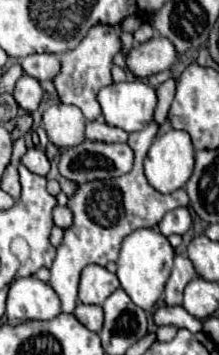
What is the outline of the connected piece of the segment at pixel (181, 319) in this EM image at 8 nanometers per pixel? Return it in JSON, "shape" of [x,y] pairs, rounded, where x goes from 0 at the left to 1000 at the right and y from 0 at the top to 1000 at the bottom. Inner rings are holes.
{"shape":[[[731,865],[703,876],[694,887],[703,915],[740,921],[740,915],[804,915],[822,927],[858,927],[877,938],[922,932],[922,904],[877,893],[840,865]]]}

